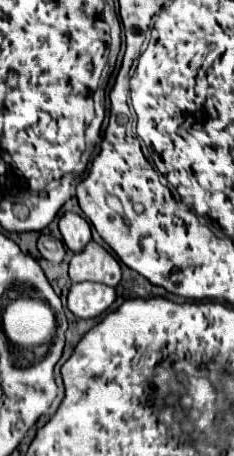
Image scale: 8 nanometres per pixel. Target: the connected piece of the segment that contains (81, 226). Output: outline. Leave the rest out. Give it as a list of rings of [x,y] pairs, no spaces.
[[[73,212],[63,214],[63,218],[59,220],[59,230],[65,246],[73,252],[81,252],[91,242],[91,226],[79,214]]]

